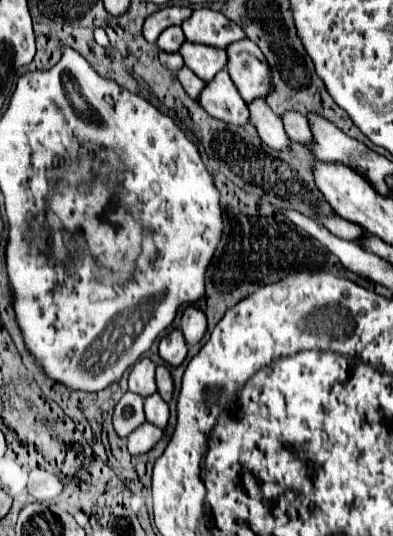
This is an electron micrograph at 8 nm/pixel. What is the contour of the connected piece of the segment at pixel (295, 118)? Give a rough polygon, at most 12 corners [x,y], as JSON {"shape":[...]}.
{"shape":[[289,111],[283,123],[293,141],[313,143],[307,115]]}

